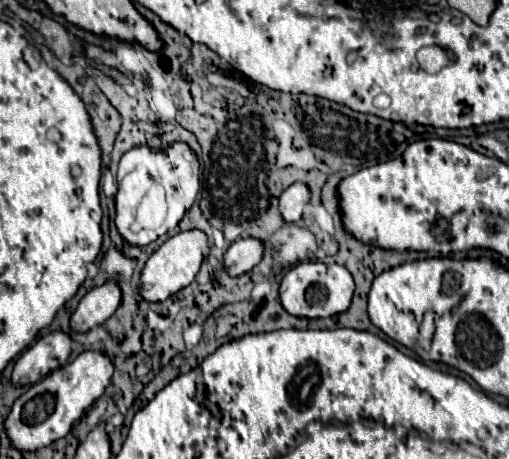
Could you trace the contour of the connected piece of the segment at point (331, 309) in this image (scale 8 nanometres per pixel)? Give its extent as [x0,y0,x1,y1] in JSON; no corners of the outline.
[281,261,353,318]

